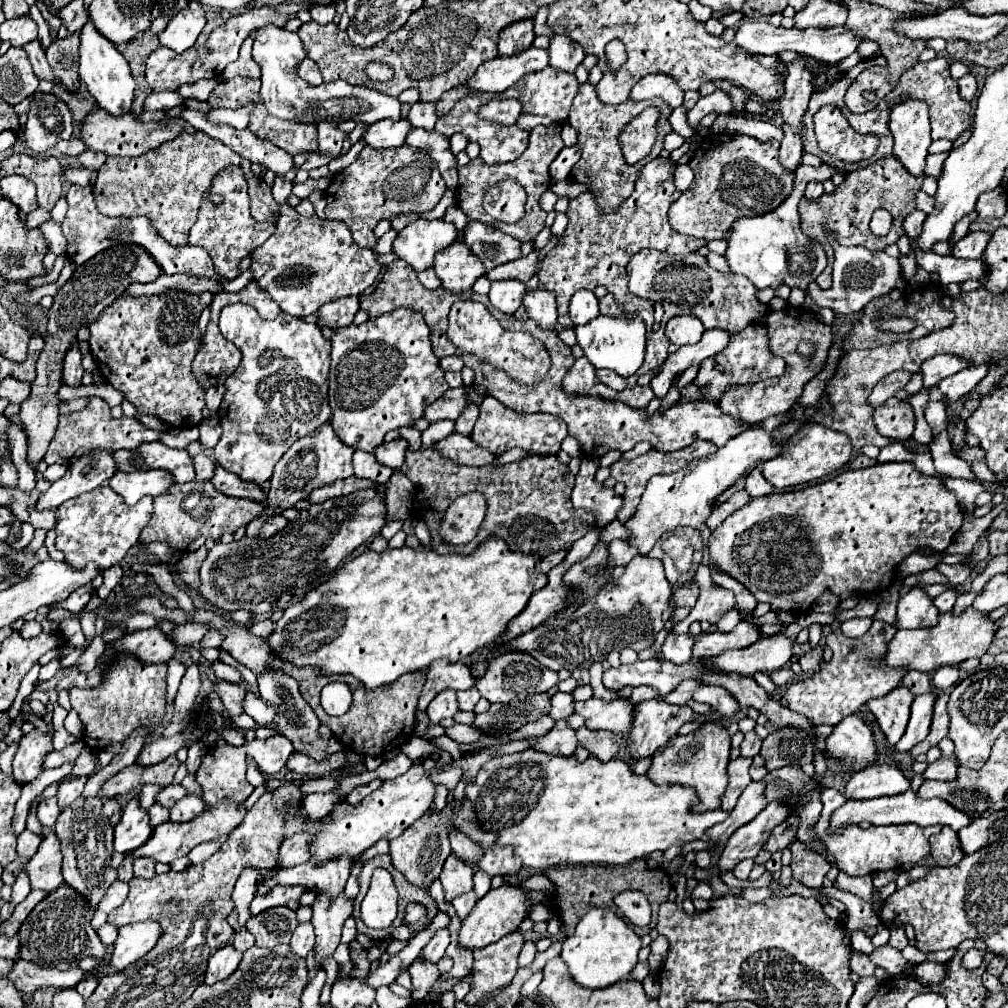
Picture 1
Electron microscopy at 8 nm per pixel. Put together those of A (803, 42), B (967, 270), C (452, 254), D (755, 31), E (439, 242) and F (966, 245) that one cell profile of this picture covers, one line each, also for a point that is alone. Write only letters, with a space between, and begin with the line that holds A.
A D
B
C
E
F

